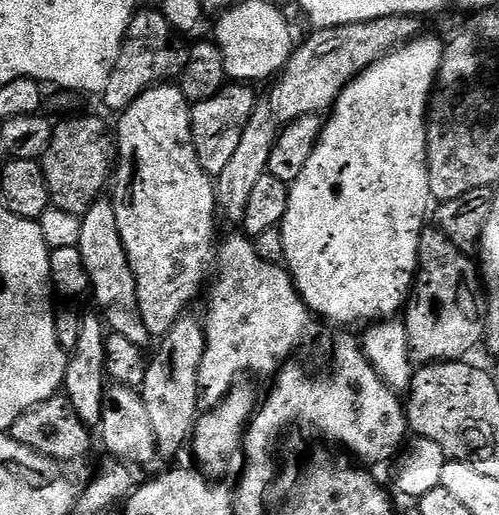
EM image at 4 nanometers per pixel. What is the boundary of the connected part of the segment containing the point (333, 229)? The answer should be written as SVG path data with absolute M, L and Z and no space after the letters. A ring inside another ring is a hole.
M422 35L394 53L388 53L383 59L376 61L371 67L364 69L360 75L337 97L327 120L321 126L321 138L317 141L315 151L311 151L311 159L307 159L307 167L303 167L303 175L295 179L289 186L289 202L279 226L283 235L284 264L293 277L293 285L301 294L301 300L314 314L326 317L329 321L341 325L337 327L353 327L360 321L364 323L379 322L382 319L393 319L404 310L410 293L413 292L413 279L417 276L417 252L419 251L419 235L426 228L425 212L431 209L431 183L429 182L429 160L427 159L427 139L429 138L429 98L433 96L433 87L437 83L439 67L443 63L446 42L437 37Z

